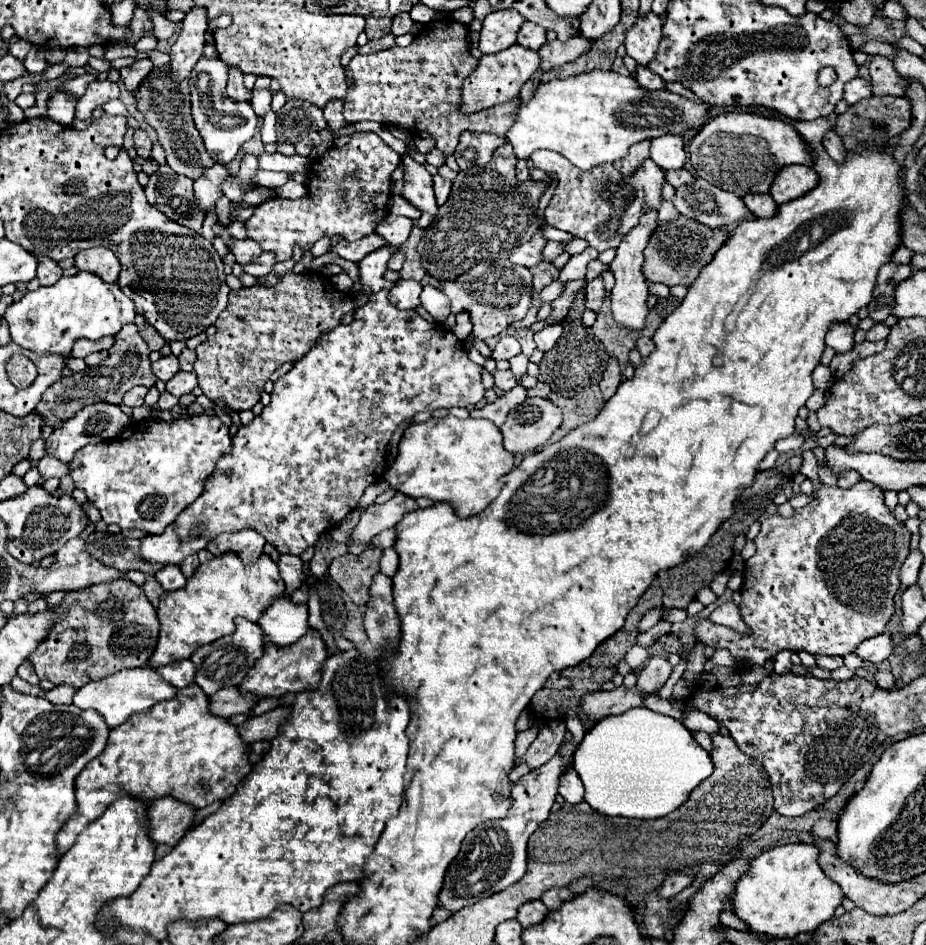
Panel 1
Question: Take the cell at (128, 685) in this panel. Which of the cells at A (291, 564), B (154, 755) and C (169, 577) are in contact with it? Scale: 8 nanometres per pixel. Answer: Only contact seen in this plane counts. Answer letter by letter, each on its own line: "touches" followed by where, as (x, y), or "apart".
A: apart
B: touches (146, 710)
C: apart

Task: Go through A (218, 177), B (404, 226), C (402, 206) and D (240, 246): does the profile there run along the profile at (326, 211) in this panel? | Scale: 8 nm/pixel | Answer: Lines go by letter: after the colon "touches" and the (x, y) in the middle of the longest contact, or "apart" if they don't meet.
A: apart
B: touches (379, 222)
C: touches (388, 203)
D: touches (257, 243)

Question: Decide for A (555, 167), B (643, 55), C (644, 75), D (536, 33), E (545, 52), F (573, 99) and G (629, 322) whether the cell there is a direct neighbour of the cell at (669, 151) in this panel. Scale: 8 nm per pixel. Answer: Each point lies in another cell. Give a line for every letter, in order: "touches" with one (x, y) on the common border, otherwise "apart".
A: touches (656, 163)
B: apart
C: apart
D: apart
E: apart
F: touches (669, 133)
G: apart

